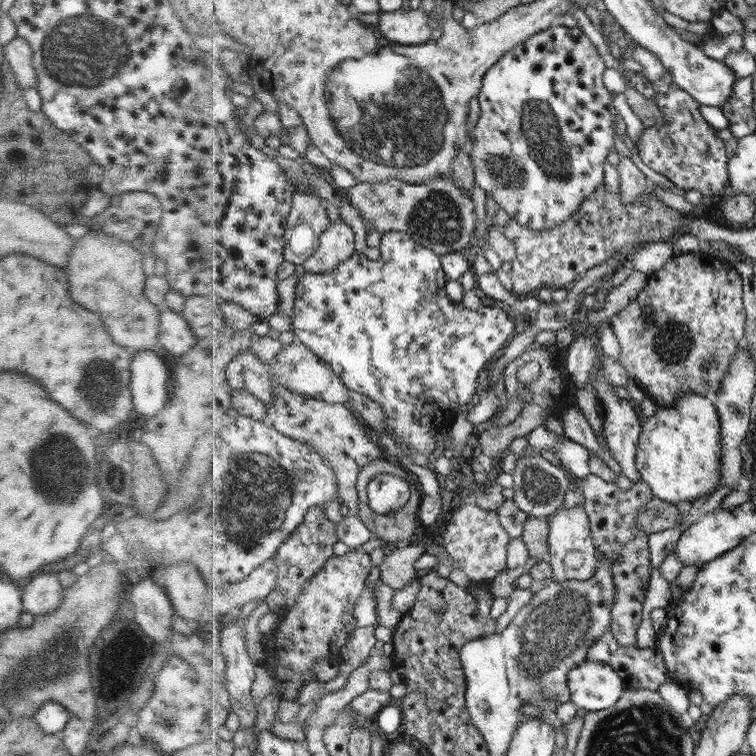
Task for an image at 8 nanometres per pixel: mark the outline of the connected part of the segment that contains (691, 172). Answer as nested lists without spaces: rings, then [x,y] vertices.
[[[670,72],[655,84],[655,103],[667,118],[665,124],[645,127],[636,142],[642,162],[654,172],[664,175],[683,192],[696,190],[702,195],[718,194],[731,182],[728,174],[728,158],[724,152],[724,141],[714,135],[713,128],[699,111],[699,101],[675,83]]]

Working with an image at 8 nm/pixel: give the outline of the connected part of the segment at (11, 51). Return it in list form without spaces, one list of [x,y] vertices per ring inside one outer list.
[[[17,36],[6,44],[3,53],[15,74],[19,88],[26,90],[27,88],[36,87],[37,76],[30,44],[21,36]]]

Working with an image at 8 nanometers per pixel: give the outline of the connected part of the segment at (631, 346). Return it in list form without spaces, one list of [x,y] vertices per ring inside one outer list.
[[[700,254],[672,255],[660,270],[648,274],[647,284],[636,300],[607,321],[619,340],[619,362],[629,378],[661,407],[673,406],[683,391],[714,397],[723,386],[733,356],[744,341],[746,310],[742,304],[740,274],[733,267],[730,286],[730,272],[714,270],[714,266],[704,264]]]

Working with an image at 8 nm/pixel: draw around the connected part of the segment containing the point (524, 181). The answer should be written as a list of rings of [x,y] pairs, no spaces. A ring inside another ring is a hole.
[[[561,22],[552,24],[546,30],[541,30],[530,38],[524,39],[520,44],[514,45],[505,52],[487,71],[482,79],[482,86],[477,94],[480,104],[480,116],[476,125],[470,132],[472,138],[472,151],[469,153],[474,168],[474,181],[476,186],[490,194],[498,207],[510,216],[510,219],[518,221],[520,225],[530,230],[542,231],[550,229],[563,223],[567,223],[572,215],[576,215],[584,201],[592,196],[600,185],[604,184],[604,162],[610,150],[614,149],[614,118],[619,115],[613,103],[613,92],[608,92],[602,84],[602,74],[606,70],[606,64],[600,58],[594,44],[588,40],[580,27],[566,27]]]

